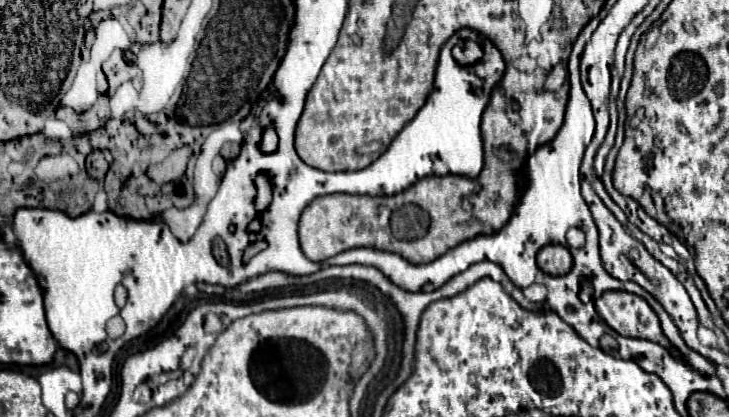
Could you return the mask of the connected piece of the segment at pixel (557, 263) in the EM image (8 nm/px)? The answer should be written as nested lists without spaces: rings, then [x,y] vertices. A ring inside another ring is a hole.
[[[548,244],[548,246],[540,248],[540,252],[536,256],[536,264],[542,272],[546,272],[550,276],[562,276],[562,274],[570,272],[572,256],[564,246]]]

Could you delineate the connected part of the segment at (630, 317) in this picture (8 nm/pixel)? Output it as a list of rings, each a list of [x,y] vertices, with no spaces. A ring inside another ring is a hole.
[[[604,292],[594,300],[599,318],[620,336],[644,338],[664,344],[666,338],[660,330],[660,320],[648,302],[630,292]]]

